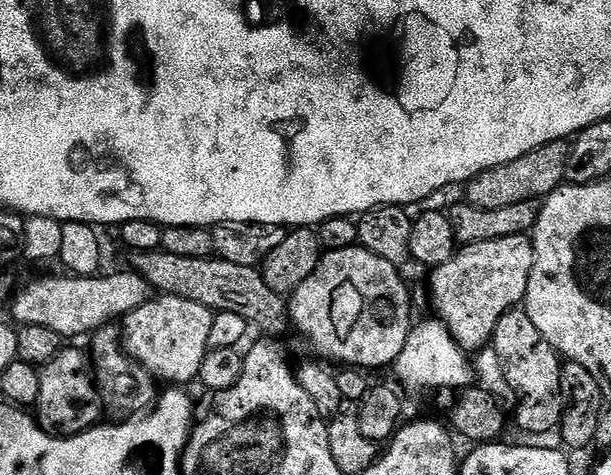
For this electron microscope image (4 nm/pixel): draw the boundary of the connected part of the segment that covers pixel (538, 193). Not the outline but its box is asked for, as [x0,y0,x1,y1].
[465,140,570,210]

